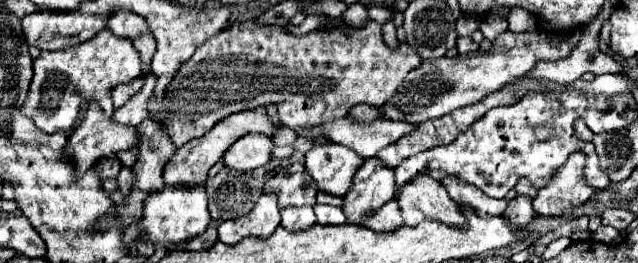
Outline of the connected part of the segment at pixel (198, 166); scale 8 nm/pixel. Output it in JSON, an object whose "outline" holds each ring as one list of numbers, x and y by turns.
{"outline":[[255,109,255,111,239,111,235,115,229,115,227,119,221,119,203,139,193,139,191,143,185,143,175,151,175,155,167,161,167,167,163,169,163,181,167,187,173,187,175,183,183,183,183,187,197,187,199,183,207,183,207,171,223,157,223,153,243,135,249,133,259,133,271,137,275,133,273,121,267,117,265,109]]}

